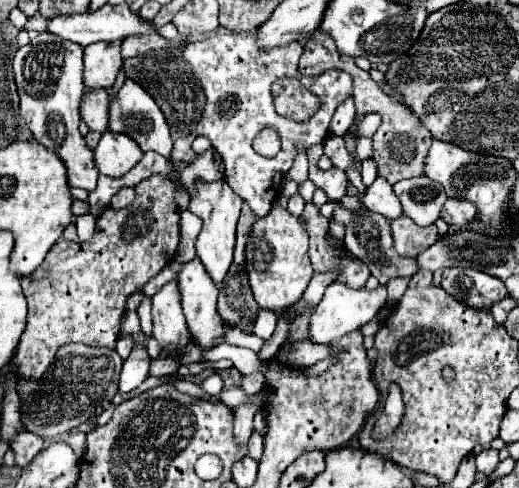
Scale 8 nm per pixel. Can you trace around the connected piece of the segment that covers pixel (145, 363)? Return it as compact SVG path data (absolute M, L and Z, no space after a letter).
M135 345L129 359L123 363L123 369L121 369L121 377L119 377L119 393L127 393L127 391L133 391L135 387L139 387L147 375L149 375L149 355L143 347Z

